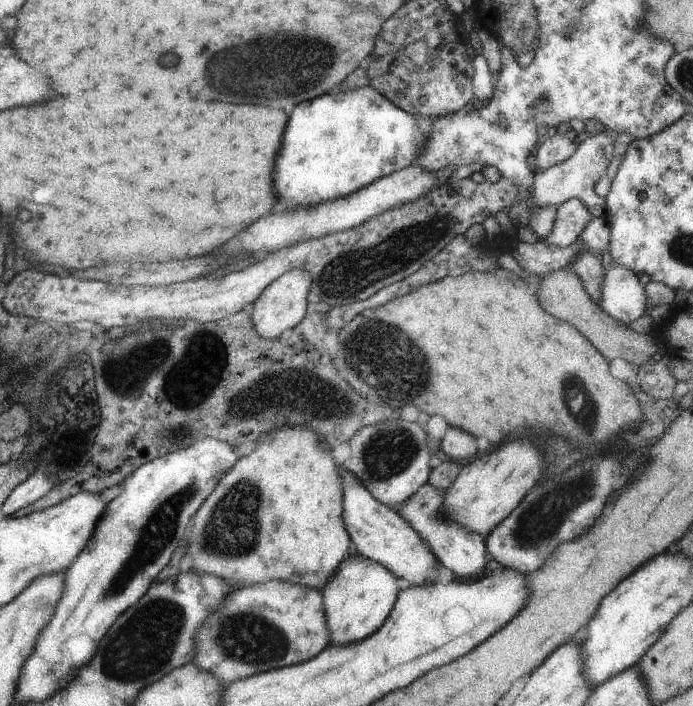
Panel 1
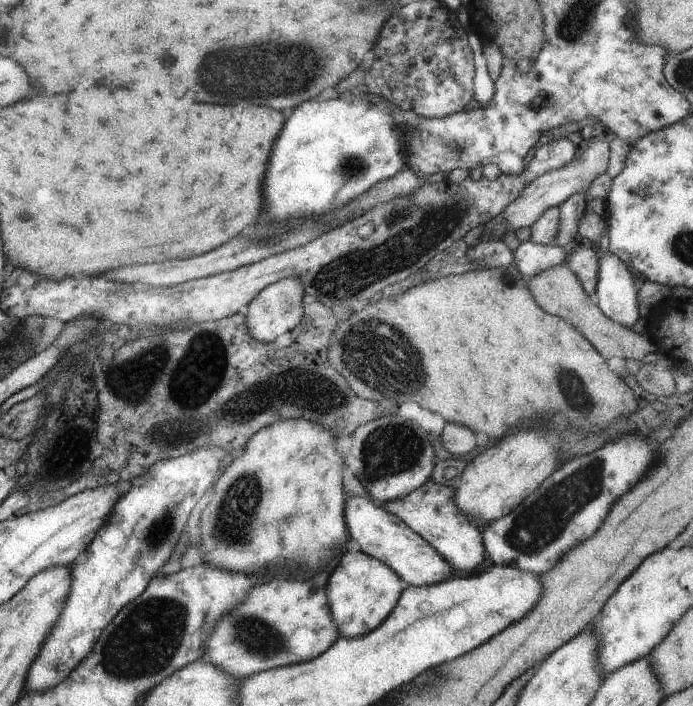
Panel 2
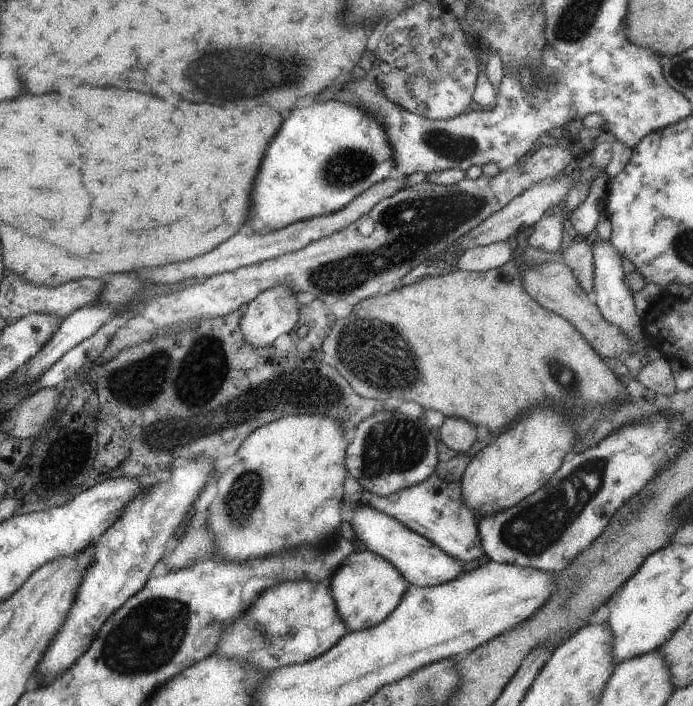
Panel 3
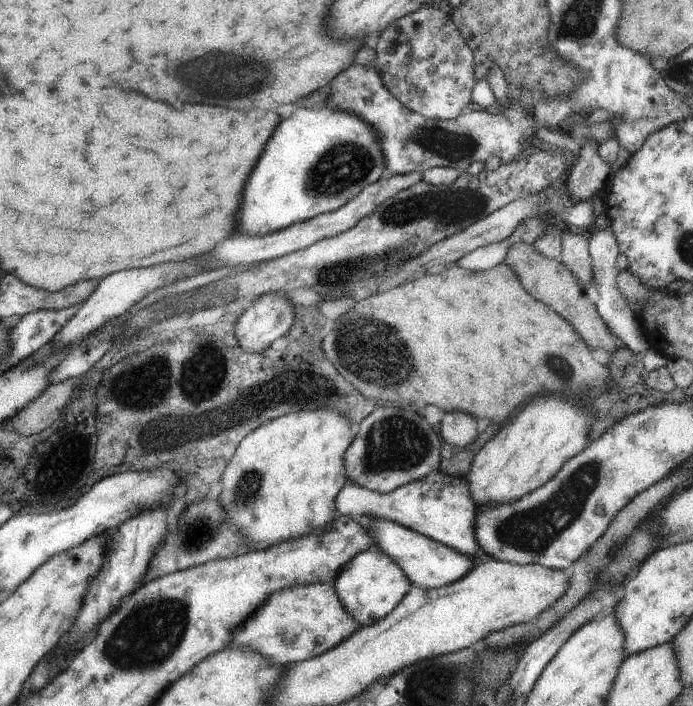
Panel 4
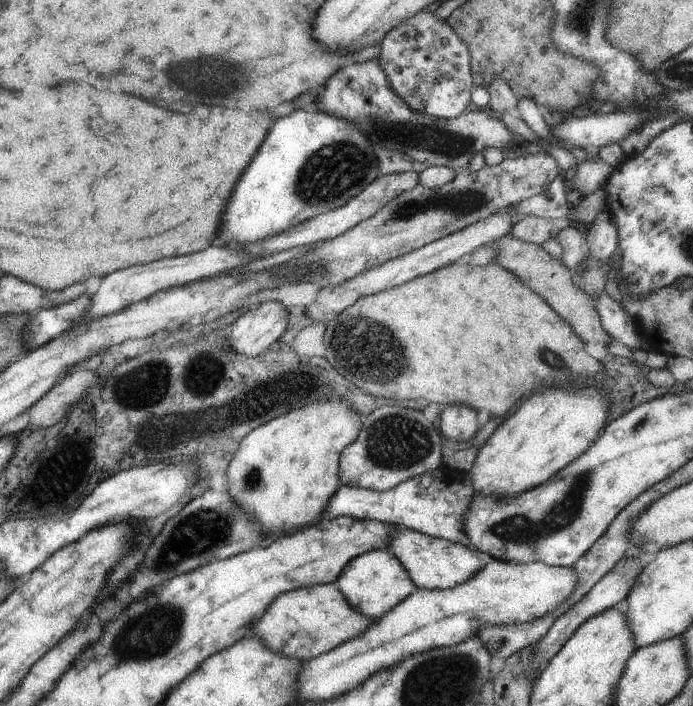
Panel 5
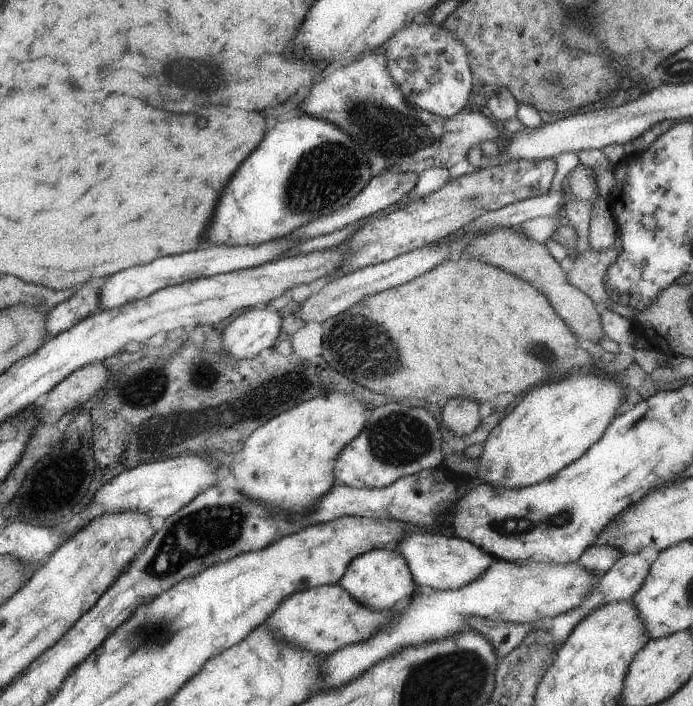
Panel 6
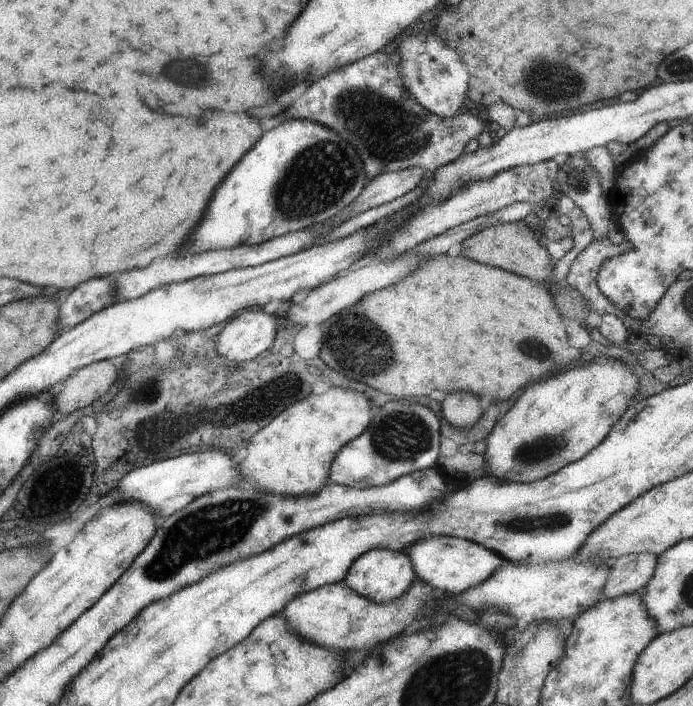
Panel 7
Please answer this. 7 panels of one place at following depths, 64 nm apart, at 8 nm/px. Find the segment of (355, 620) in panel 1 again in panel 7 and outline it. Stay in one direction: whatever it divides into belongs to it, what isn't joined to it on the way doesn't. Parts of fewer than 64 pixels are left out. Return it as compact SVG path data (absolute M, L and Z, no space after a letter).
M372 549L353 560L342 583L357 596L361 596L371 603L387 604L387 602L401 597L413 580L415 580L413 566L403 551Z

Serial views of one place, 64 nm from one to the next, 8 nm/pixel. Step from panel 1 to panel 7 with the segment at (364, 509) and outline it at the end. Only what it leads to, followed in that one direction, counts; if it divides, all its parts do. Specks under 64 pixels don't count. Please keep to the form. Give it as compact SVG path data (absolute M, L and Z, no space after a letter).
M447 536L419 538L413 544L409 544L404 553L413 566L415 579L421 580L423 584L429 584L433 590L450 594L456 594L471 586L477 586L479 582L489 578L489 574L501 564L502 560L495 552L491 552L479 544Z

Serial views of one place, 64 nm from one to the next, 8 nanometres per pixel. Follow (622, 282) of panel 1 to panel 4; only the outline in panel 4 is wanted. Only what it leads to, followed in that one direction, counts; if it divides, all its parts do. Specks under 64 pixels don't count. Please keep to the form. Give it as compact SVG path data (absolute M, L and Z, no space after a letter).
M607 228L603 230L593 229L587 234L588 235L588 252L591 258L591 271L592 271L592 282L595 284L595 290L597 291L597 301L595 302L596 312L601 316L605 325L619 340L621 340L625 347L631 350L633 353L646 352L650 347L648 339L646 337L644 325L638 318L638 314L633 312L633 308L630 308L615 284L615 278L619 271L615 267L615 260L619 254L617 248L617 242L613 240L613 234Z

